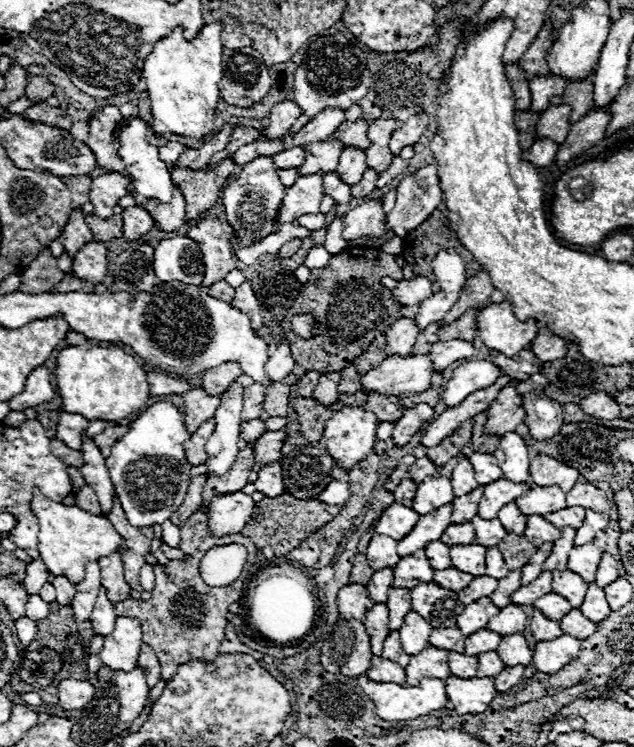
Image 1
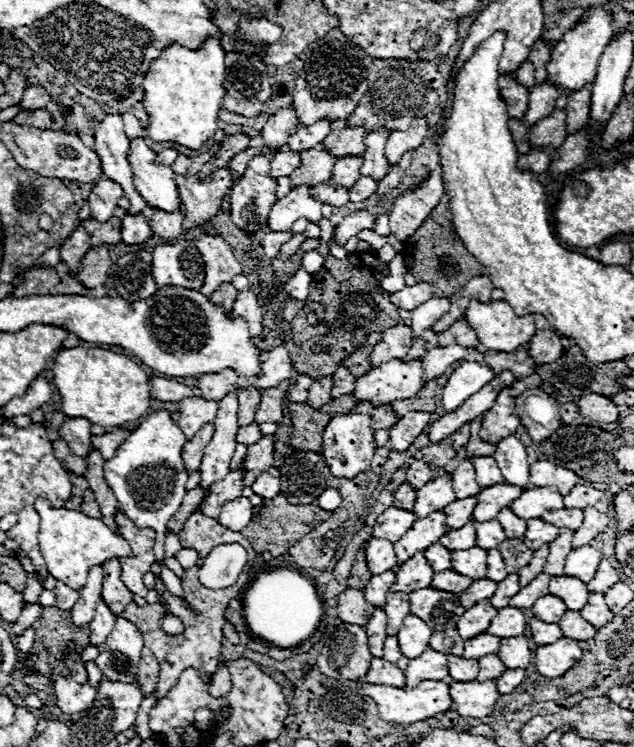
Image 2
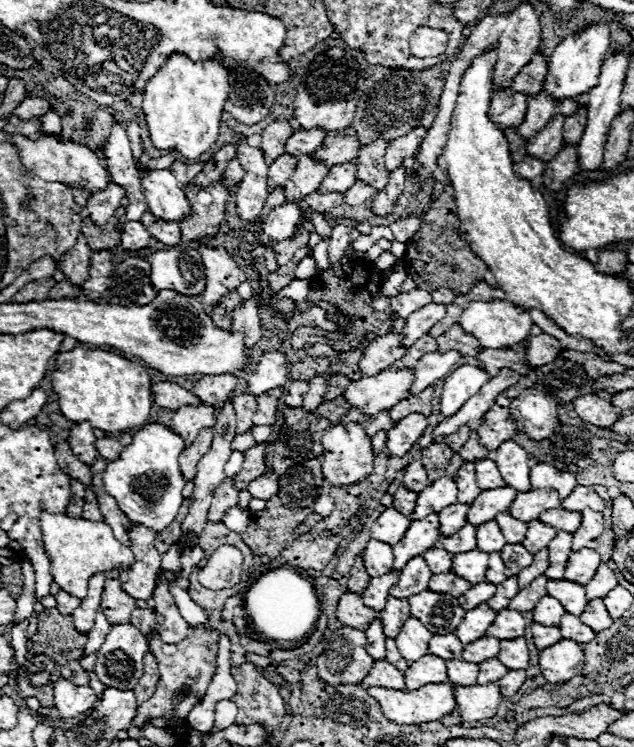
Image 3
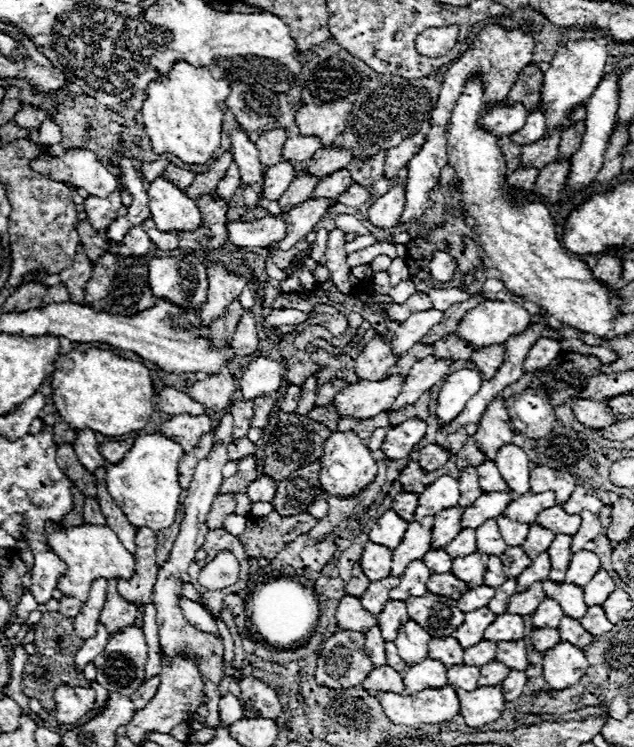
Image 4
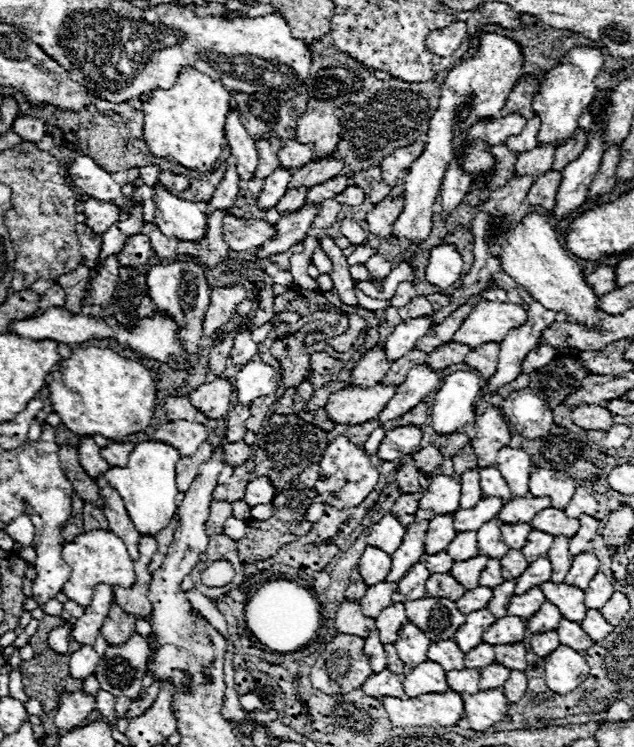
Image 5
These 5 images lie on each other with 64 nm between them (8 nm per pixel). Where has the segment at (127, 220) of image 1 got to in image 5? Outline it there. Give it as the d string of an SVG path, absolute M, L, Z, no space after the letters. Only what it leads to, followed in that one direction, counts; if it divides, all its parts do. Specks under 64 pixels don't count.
M132 234L124 248L120 250L120 264L122 266L134 266L134 268L142 268L148 258L152 256L152 246L150 246L150 240L146 234Z

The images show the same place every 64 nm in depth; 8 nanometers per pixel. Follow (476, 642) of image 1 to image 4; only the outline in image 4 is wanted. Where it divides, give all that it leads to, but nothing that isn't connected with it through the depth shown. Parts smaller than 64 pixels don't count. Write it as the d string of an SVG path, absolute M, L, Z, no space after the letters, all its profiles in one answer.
M480 640L480 644L472 648L464 648L464 664L484 666L496 658L496 642L494 640Z

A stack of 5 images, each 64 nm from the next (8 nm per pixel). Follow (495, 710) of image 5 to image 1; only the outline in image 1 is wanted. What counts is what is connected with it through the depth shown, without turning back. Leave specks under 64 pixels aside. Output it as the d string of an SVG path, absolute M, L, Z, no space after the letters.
M450 676L446 680L446 694L458 714L482 714L492 698L496 688L492 678L458 678Z

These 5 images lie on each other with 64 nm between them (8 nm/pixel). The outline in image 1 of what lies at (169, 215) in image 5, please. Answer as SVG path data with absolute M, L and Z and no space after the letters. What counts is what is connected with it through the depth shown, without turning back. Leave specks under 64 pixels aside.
M142 116L130 118L128 124L124 124L124 120L122 120L122 126L118 130L118 142L120 142L118 156L122 158L126 170L132 174L134 184L140 186L140 194L144 198L158 198L158 200L168 202L172 198L174 184L172 184L172 178L170 178L170 172L168 172L166 164L158 158L158 148L152 146L146 140L146 128L148 128L148 122Z

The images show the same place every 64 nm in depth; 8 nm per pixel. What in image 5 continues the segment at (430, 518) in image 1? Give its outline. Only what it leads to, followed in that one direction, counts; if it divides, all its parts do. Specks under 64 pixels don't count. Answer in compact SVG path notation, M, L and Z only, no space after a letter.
M422 520L408 526L408 532L400 548L392 554L392 568L386 580L400 582L400 578L404 578L404 572L408 572L412 564L420 562L420 558L424 556L424 538L428 532L428 524L430 524L428 520Z

